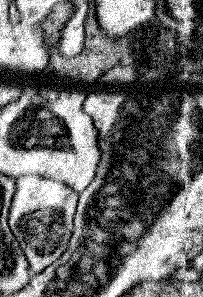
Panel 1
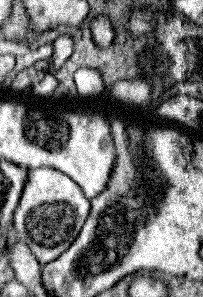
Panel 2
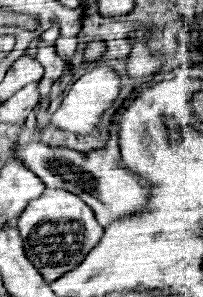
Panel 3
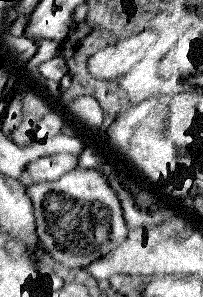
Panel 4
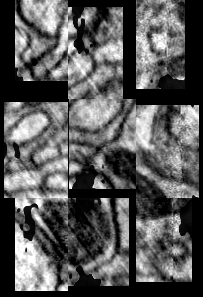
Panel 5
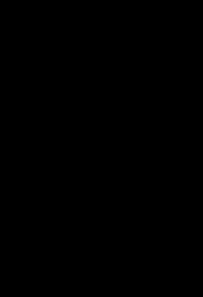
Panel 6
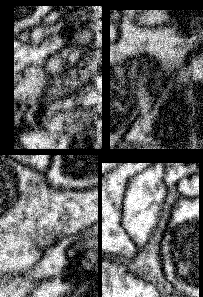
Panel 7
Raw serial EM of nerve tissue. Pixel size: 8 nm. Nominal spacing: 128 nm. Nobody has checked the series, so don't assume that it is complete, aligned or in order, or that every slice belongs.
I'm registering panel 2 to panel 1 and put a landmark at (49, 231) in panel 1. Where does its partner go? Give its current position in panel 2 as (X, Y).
(52, 226)

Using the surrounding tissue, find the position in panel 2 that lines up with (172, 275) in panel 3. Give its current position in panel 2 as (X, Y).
(175, 254)

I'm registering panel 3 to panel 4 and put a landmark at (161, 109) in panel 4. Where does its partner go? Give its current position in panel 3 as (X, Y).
(176, 91)

